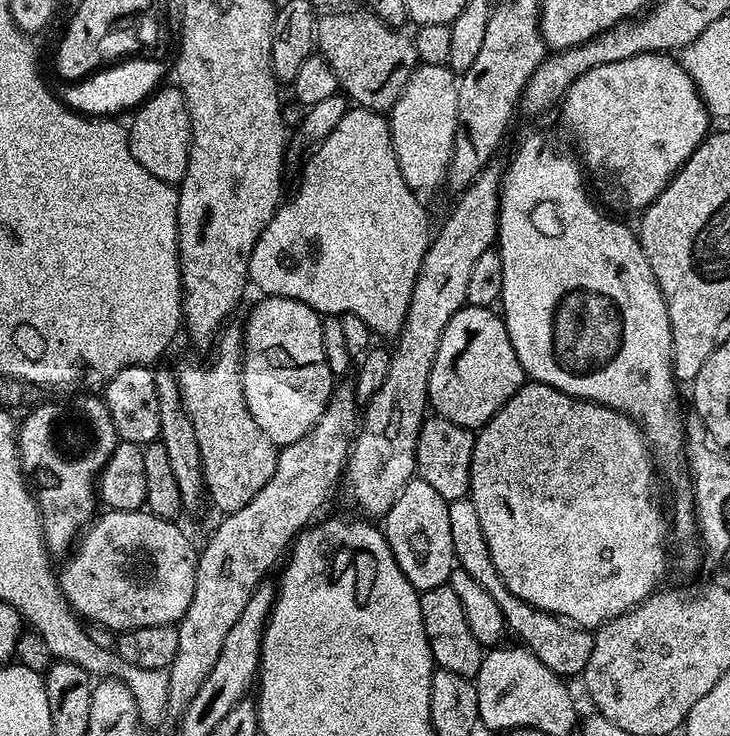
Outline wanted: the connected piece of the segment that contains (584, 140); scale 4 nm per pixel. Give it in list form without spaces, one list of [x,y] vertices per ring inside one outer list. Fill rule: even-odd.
[[[643,52],[628,60],[594,66],[572,83],[559,105],[568,132],[576,139],[575,151],[583,171],[594,192],[596,187],[599,203],[613,213],[643,213],[709,135],[710,117],[700,91],[683,63],[671,58],[668,54]]]

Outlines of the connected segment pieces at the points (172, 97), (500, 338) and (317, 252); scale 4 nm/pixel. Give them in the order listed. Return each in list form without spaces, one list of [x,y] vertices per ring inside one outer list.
[[[171,87],[156,88],[155,92],[135,109],[136,117],[128,128],[128,145],[134,158],[139,164],[146,166],[146,170],[150,170],[154,178],[176,186],[186,174],[192,145],[192,127],[183,92],[179,87]]]
[[[471,306],[460,308],[458,314],[454,314],[450,322],[446,322],[446,330],[442,330],[442,338],[438,342],[438,354],[430,370],[428,402],[431,411],[463,428],[473,430],[483,428],[486,421],[494,418],[496,411],[526,383],[524,368],[518,362],[518,354],[514,354],[510,334],[503,319],[494,313],[492,308]]]
[[[368,108],[350,110],[334,126],[334,130],[325,140],[319,141],[316,153],[304,164],[304,173],[300,176],[300,185],[296,188],[296,197],[289,202],[288,208],[281,206],[270,218],[266,230],[254,242],[254,250],[250,254],[248,263],[248,279],[254,285],[261,288],[264,296],[281,296],[282,298],[294,298],[306,306],[310,306],[316,312],[329,316],[345,316],[354,314],[366,322],[366,326],[377,337],[392,336],[399,337],[400,329],[404,326],[404,319],[410,306],[410,298],[414,294],[414,282],[418,278],[418,270],[424,261],[424,255],[430,243],[430,231],[428,232],[428,212],[424,209],[421,198],[411,186],[406,184],[402,178],[402,171],[399,169],[398,160],[395,157],[394,146],[391,144],[391,130],[389,121],[381,113],[372,112]]]

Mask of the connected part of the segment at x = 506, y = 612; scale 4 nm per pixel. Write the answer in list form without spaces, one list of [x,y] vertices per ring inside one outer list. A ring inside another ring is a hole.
[[[471,499],[451,501],[448,513],[450,514],[450,538],[454,542],[456,564],[466,574],[470,574],[470,578],[474,578],[474,582],[478,582],[478,586],[482,586],[482,590],[486,590],[486,594],[494,598],[494,602],[498,602],[498,610],[502,610],[505,625],[511,631],[512,628],[516,631],[515,639],[523,647],[530,649],[538,658],[538,662],[542,662],[542,666],[554,670],[554,674],[562,678],[579,677],[584,671],[586,662],[590,662],[593,633],[565,622],[559,616],[551,616],[548,612],[522,602],[518,594],[510,594],[498,570],[494,570],[494,562],[490,558],[490,546],[486,546],[486,534],[482,534],[482,522],[478,522],[478,510],[474,510]]]

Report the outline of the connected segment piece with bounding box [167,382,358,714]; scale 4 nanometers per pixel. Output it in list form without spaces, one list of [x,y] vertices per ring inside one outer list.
[[[348,382],[333,387],[326,410],[312,429],[302,434],[298,442],[285,444],[277,451],[270,482],[266,482],[242,510],[227,513],[204,548],[202,544],[199,549],[194,598],[178,622],[178,654],[174,654],[172,667],[167,669],[169,713],[183,713],[194,694],[202,690],[206,674],[210,674],[214,662],[218,662],[222,641],[230,634],[234,622],[238,622],[256,587],[265,583],[267,576],[264,575],[276,563],[281,563],[296,537],[317,519],[316,511],[327,502],[332,487],[341,483],[358,431],[356,389],[351,383],[344,383]]]

